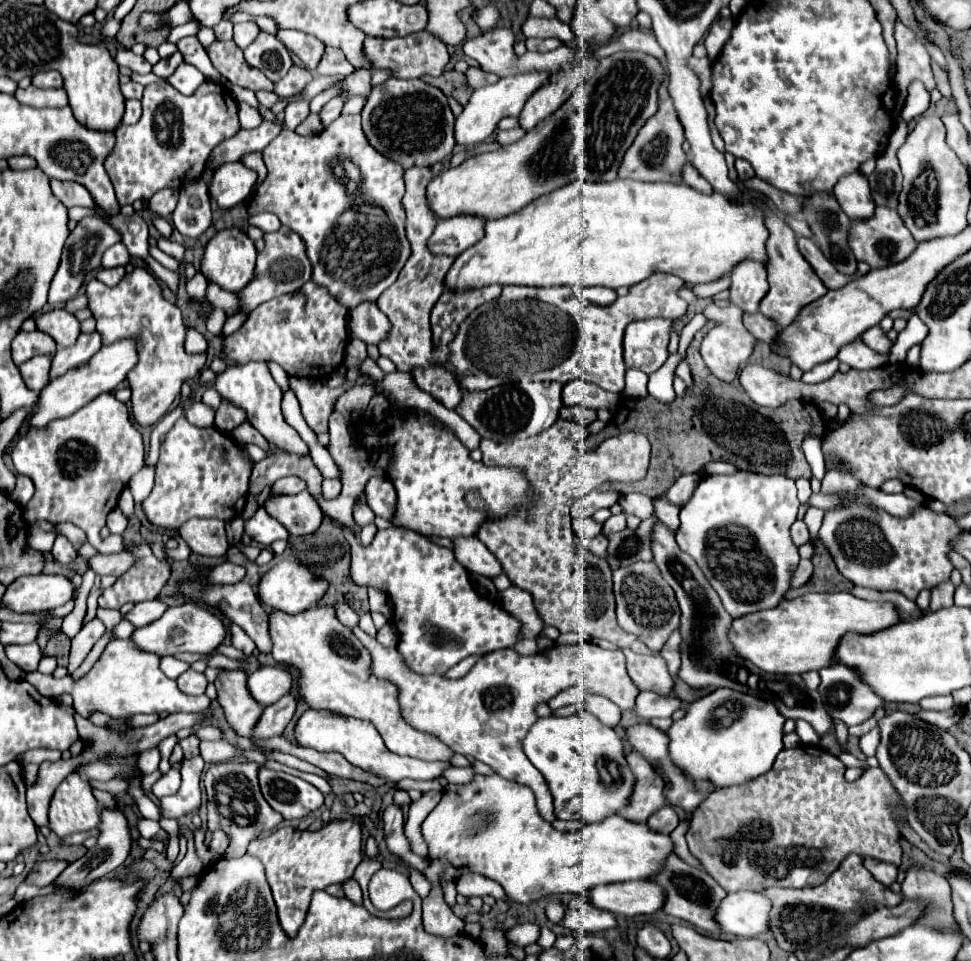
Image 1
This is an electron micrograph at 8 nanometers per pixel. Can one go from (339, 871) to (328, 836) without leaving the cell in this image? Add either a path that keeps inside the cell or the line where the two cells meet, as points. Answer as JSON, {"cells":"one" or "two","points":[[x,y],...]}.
{"cells":"one","points":[[336,852]]}

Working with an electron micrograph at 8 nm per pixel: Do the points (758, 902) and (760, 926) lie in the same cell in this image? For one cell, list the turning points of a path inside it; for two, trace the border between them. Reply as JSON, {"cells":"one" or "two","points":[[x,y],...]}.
{"cells":"one","points":[[755,914]]}

